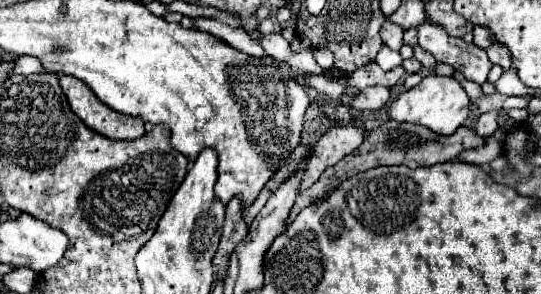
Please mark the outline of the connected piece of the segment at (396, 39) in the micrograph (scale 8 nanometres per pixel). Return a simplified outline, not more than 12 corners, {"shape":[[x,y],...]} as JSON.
{"shape":[[386,21],[380,35],[382,43],[400,51],[402,27]]}

